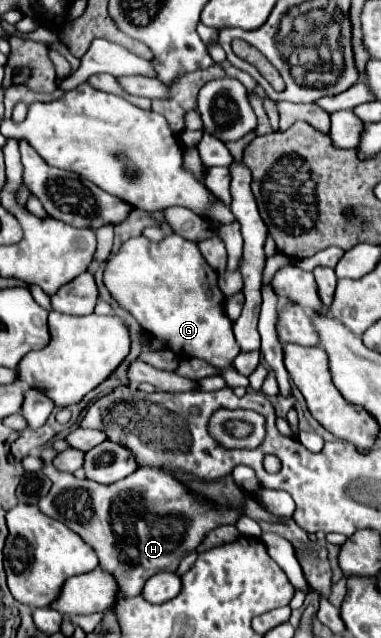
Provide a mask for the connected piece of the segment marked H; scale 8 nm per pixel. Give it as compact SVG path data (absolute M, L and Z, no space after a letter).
M52 464L44 472L54 484L40 500L40 510L66 524L96 550L100 566L118 580L122 598L138 596L146 580L158 572L176 572L180 560L194 552L210 530L236 524L244 514L242 506L224 506L194 494L170 472L156 466L138 468L114 484L80 480L70 472L56 470Z

